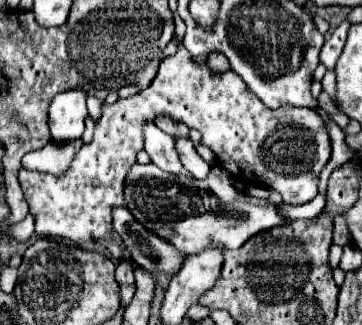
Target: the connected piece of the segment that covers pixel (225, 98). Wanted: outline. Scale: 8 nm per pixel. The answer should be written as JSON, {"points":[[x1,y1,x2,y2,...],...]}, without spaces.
{"points":[[178,43,176,55,166,57,160,63,158,75,150,83,150,87,146,87,142,93,130,99,118,99,114,105,104,103,102,117,96,123,92,141,82,145,74,161,70,163,70,169,62,173,62,177,40,171,28,171,20,167,18,181,30,205,30,213,36,217,36,235,38,237,58,235,72,239,78,245,90,239,110,241,112,207,124,205,124,177,132,167,132,163,136,163,136,153,142,149,142,125,146,121,154,121,158,115,170,115,172,119,186,123,190,129,200,131,202,135,200,143,210,147,218,157,218,165,222,165,222,169,226,169,236,179,272,187,282,195,284,203,290,205,304,205,318,195,318,175,322,167,328,163,332,153,330,135,324,119,314,109,308,107,280,107,276,111,268,109,254,93,250,93,250,89,238,75,234,75,232,71,214,75,206,65,200,67,194,65,186,47]]}

